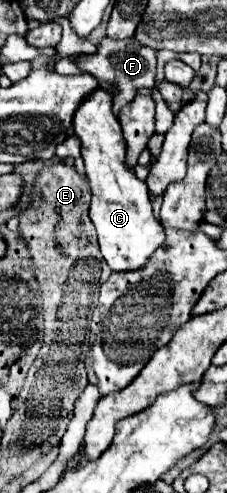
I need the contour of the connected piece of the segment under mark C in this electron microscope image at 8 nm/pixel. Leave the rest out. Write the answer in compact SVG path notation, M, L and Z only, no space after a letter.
M96 90L82 102L74 116L74 132L82 140L82 158L92 188L90 220L98 230L100 252L114 272L140 270L164 244L164 228L152 214L146 182L138 180L126 162L126 140L118 118L112 114L110 94Z

